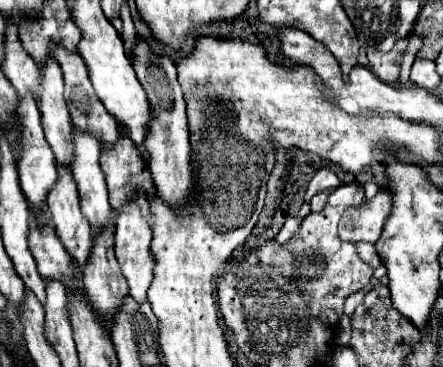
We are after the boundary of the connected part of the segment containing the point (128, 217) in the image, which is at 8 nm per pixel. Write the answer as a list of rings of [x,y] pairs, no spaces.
[[[134,198],[134,202],[130,202],[130,206],[126,206],[126,210],[122,210],[122,214],[118,214],[116,220],[116,258],[120,262],[124,278],[128,280],[130,296],[136,302],[146,302],[146,290],[152,282],[152,272],[154,272],[154,258],[150,254],[152,228],[148,224],[146,212],[148,212],[146,198]]]

